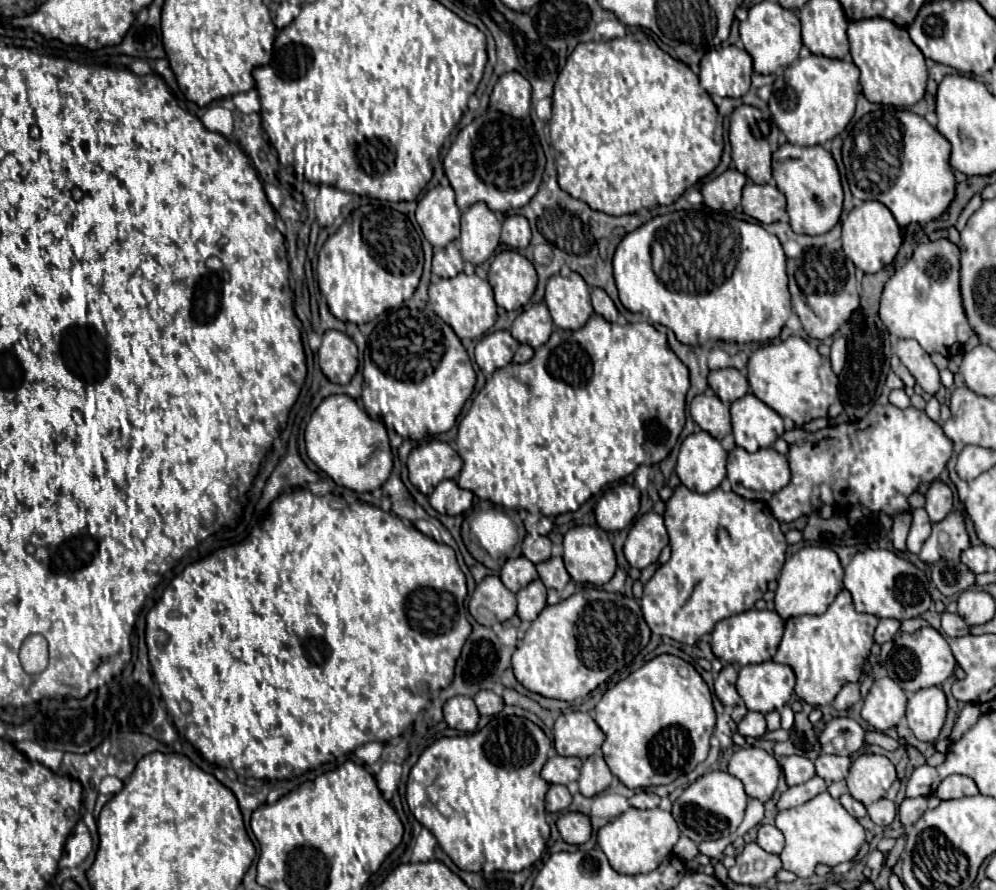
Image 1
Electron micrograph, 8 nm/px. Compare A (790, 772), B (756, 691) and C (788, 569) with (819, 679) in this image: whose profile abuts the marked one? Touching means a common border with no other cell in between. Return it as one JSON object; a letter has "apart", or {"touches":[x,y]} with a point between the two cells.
{"A":"apart","B":{"touches":[791,668]},"C":{"touches":[819,613]}}

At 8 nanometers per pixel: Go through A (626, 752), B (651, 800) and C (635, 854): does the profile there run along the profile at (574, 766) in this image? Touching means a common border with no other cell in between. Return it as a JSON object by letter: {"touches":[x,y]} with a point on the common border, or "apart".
{"A":"apart","B":"apart","C":"apart"}

